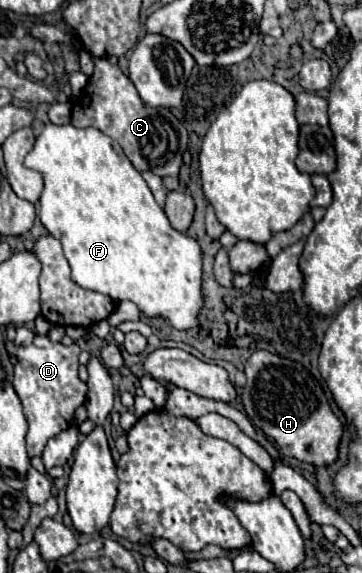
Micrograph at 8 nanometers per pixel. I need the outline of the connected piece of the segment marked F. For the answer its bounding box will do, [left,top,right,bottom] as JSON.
[24,124,202,330]

